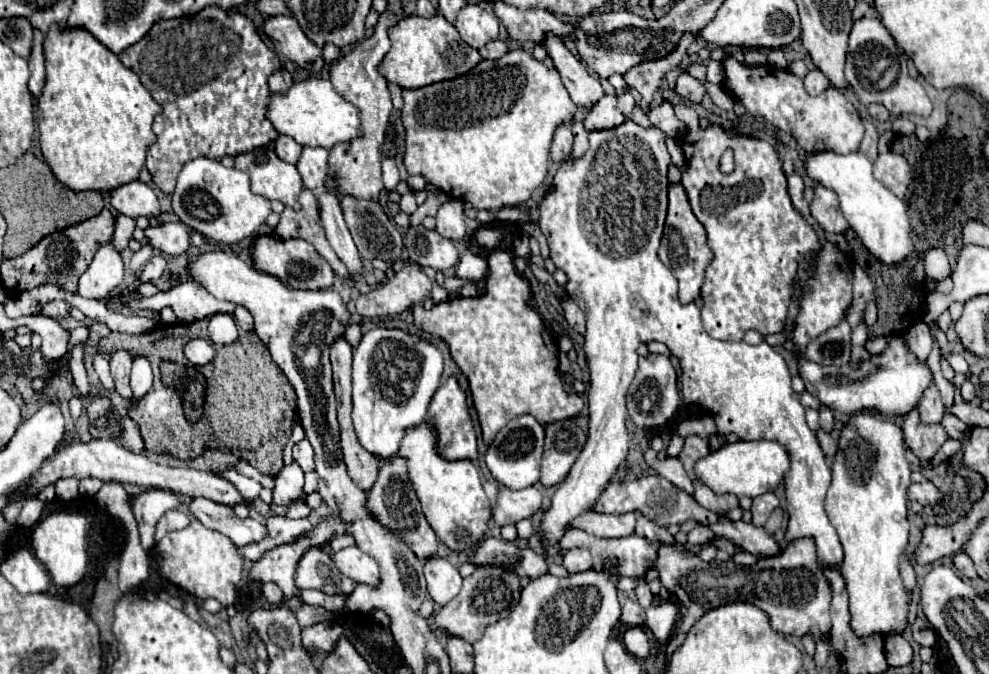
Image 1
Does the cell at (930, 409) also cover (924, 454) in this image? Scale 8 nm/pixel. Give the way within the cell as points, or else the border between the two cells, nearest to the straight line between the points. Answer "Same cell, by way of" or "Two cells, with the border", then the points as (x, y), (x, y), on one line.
Two cells, with the border (918, 407), (921, 415), (921, 420), (924, 423), (941, 423)

